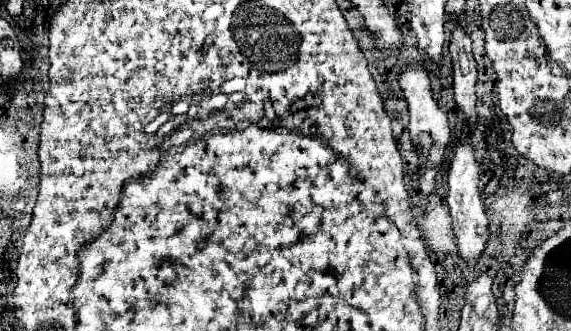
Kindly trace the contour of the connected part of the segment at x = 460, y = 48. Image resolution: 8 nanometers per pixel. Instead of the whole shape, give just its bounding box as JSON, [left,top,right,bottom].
[450,24,476,128]

